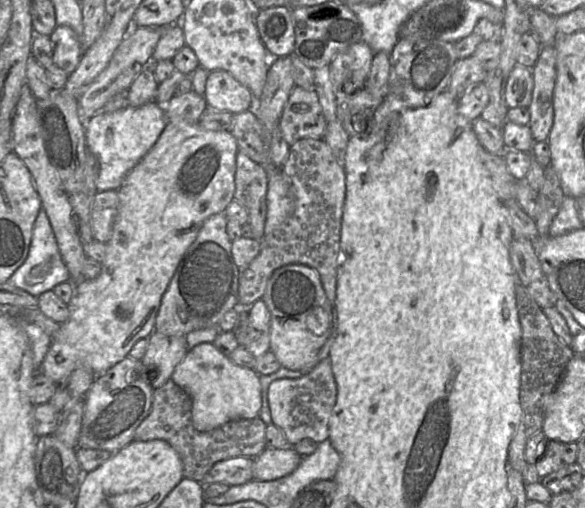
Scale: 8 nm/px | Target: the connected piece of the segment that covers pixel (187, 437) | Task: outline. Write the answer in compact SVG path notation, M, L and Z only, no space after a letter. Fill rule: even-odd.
M172 379L154 390L149 415L137 427L135 441L162 440L179 454L184 477L201 482L217 462L236 457L255 458L266 448L267 425L258 417L234 420L207 432L197 431L192 423L192 399Z

